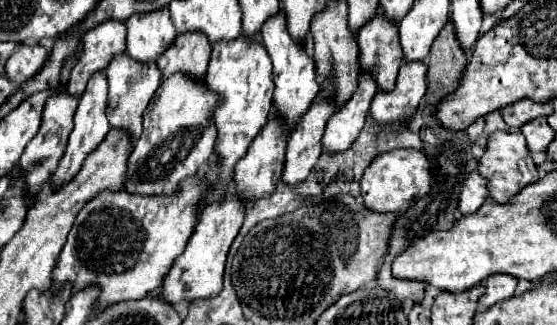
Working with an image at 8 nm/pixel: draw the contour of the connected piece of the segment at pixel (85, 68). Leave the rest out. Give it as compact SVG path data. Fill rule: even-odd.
M100 23L82 37L82 49L66 85L68 93L80 97L92 73L104 71L114 55L126 51L126 25L124 23Z

